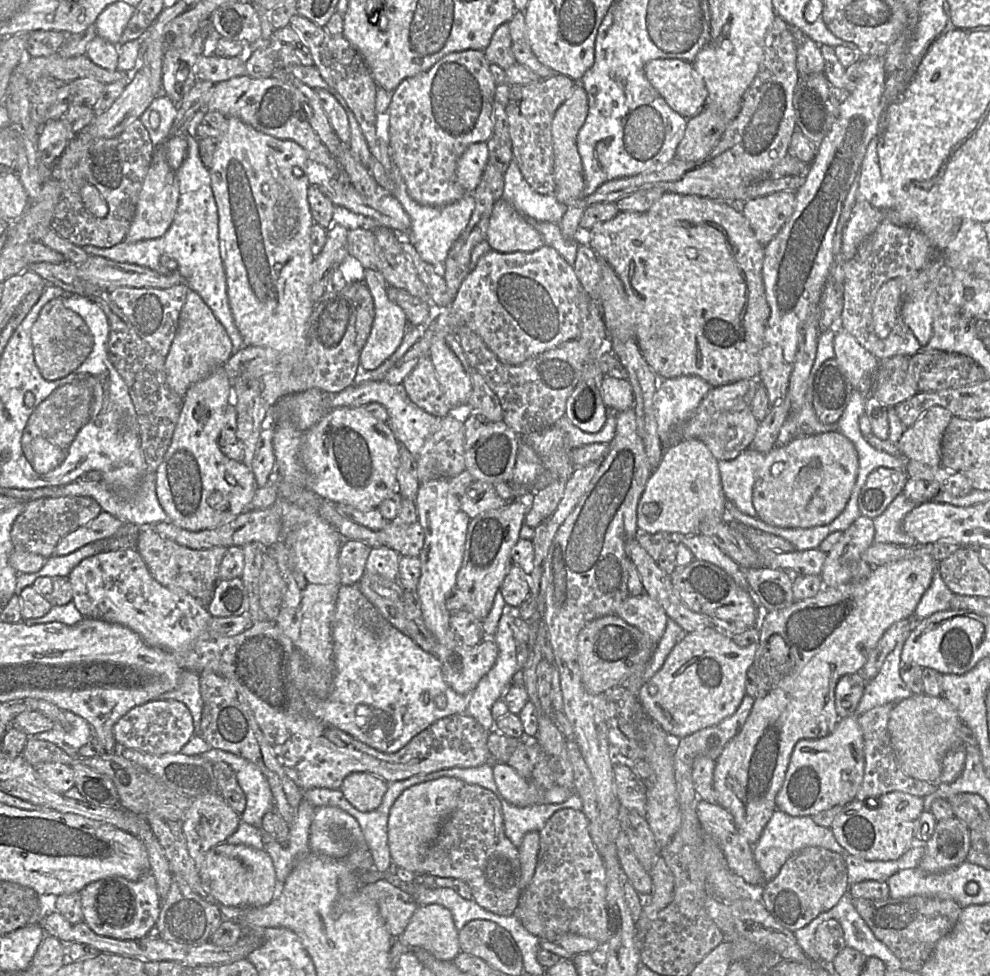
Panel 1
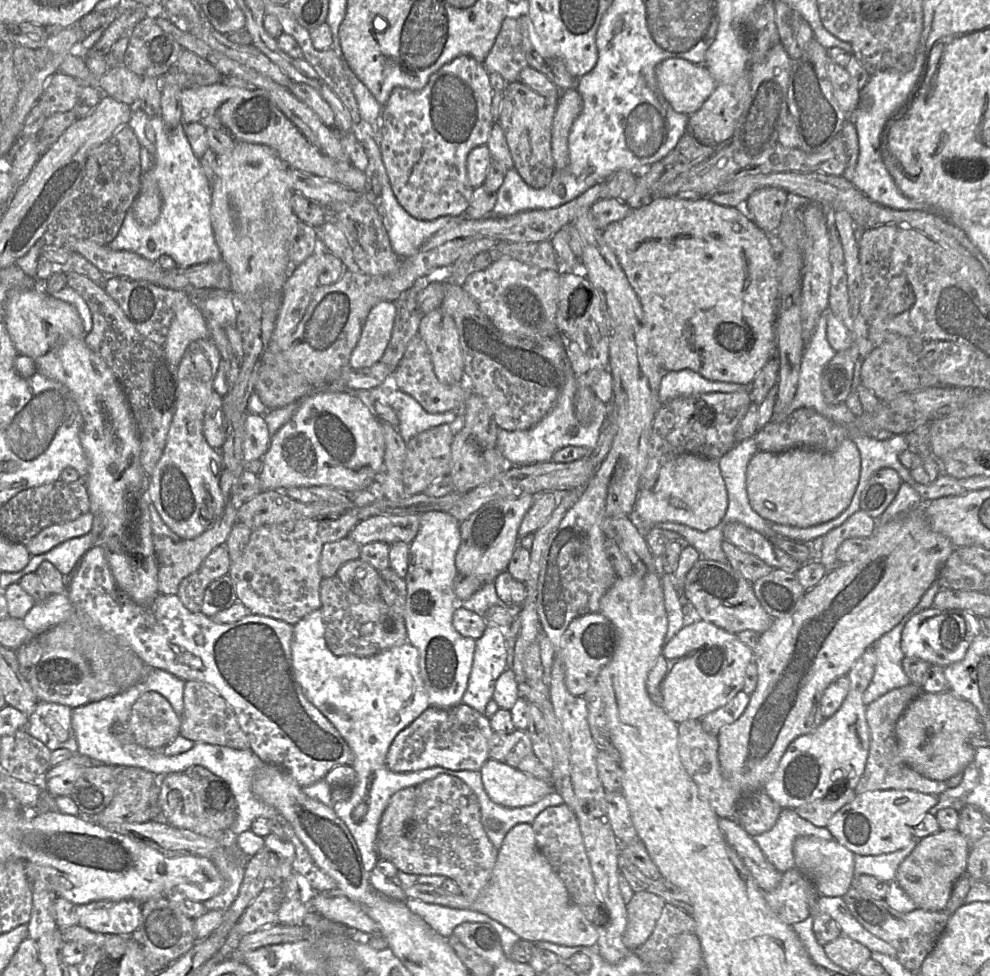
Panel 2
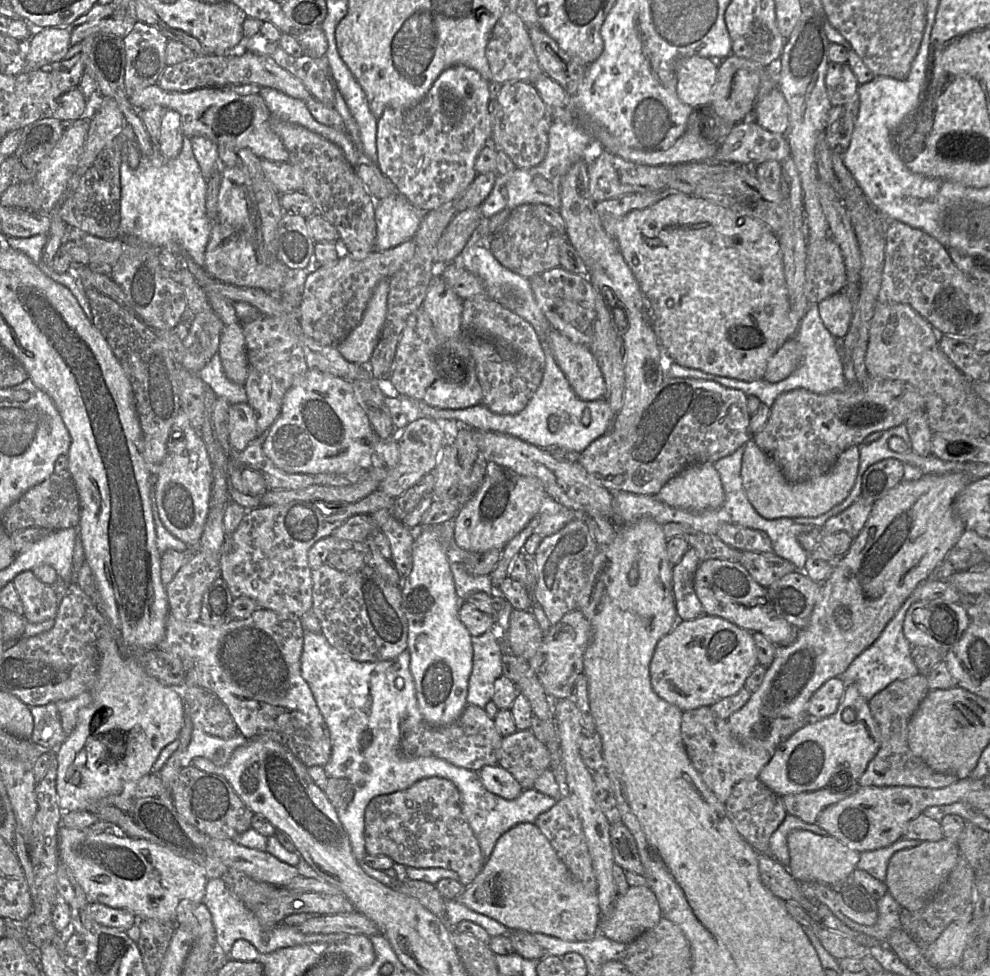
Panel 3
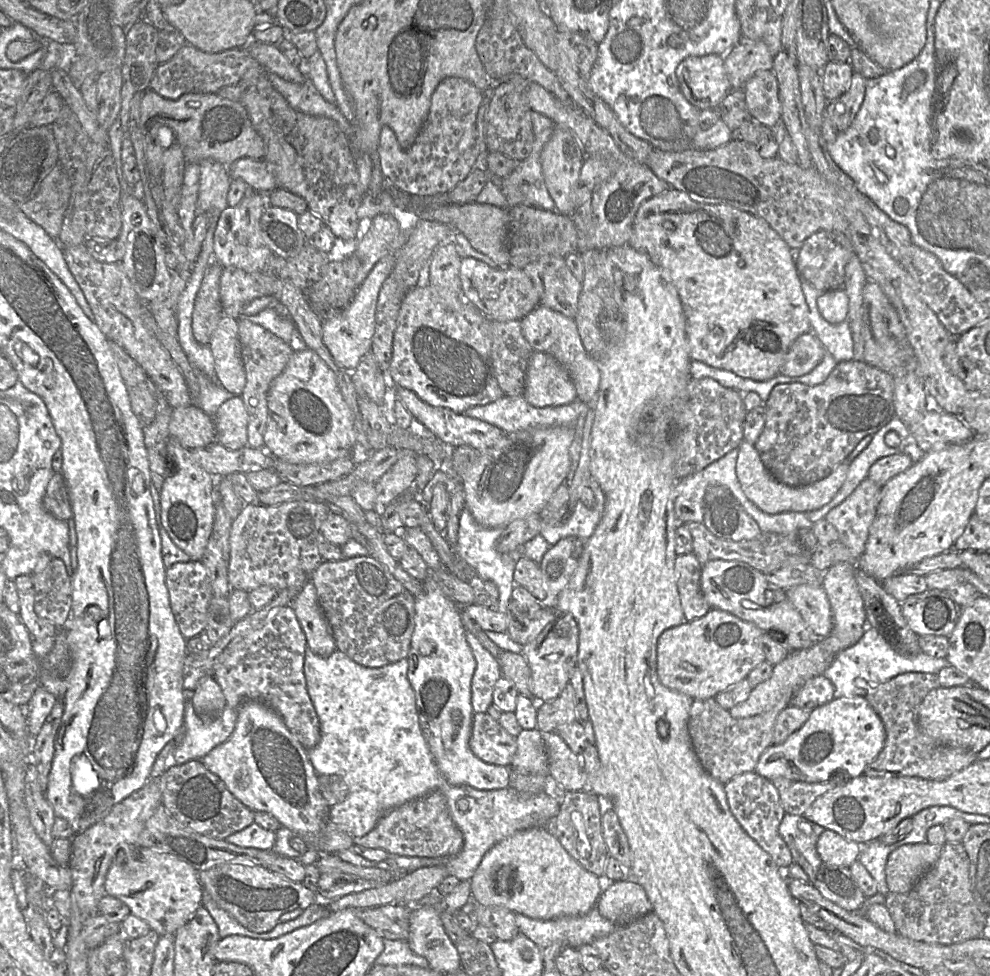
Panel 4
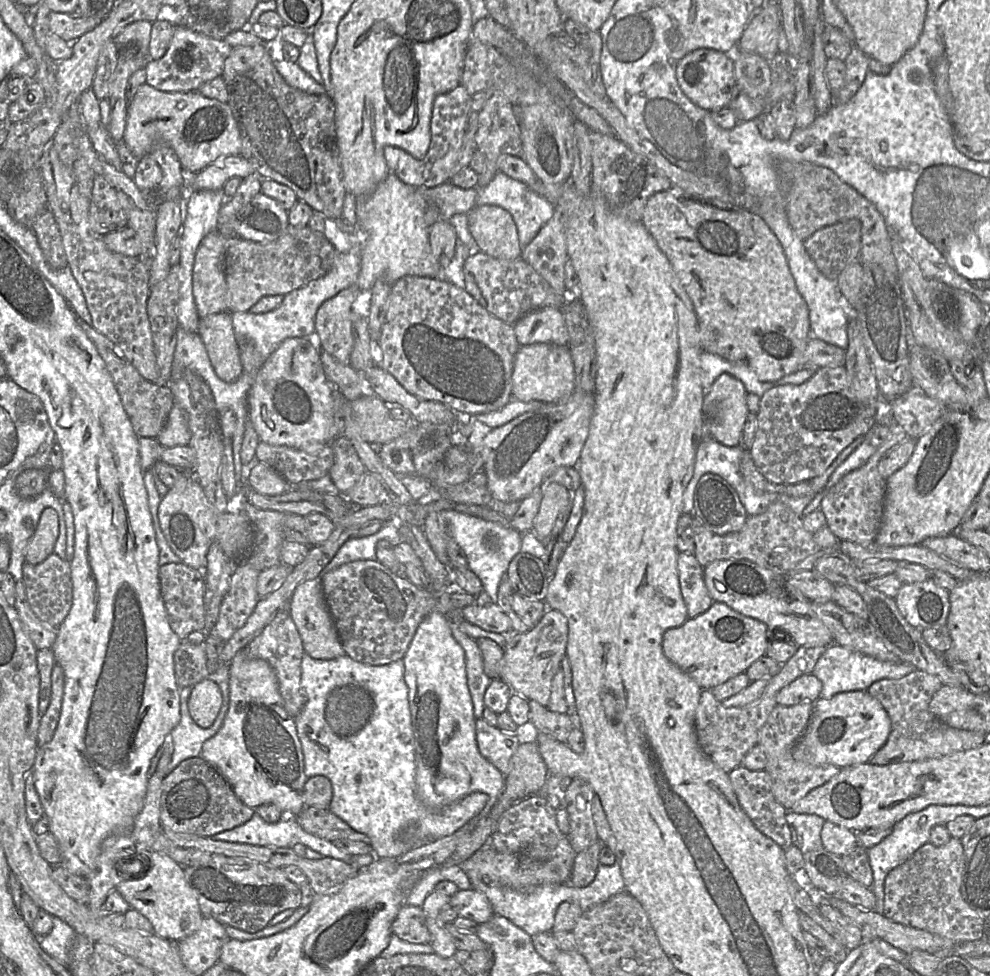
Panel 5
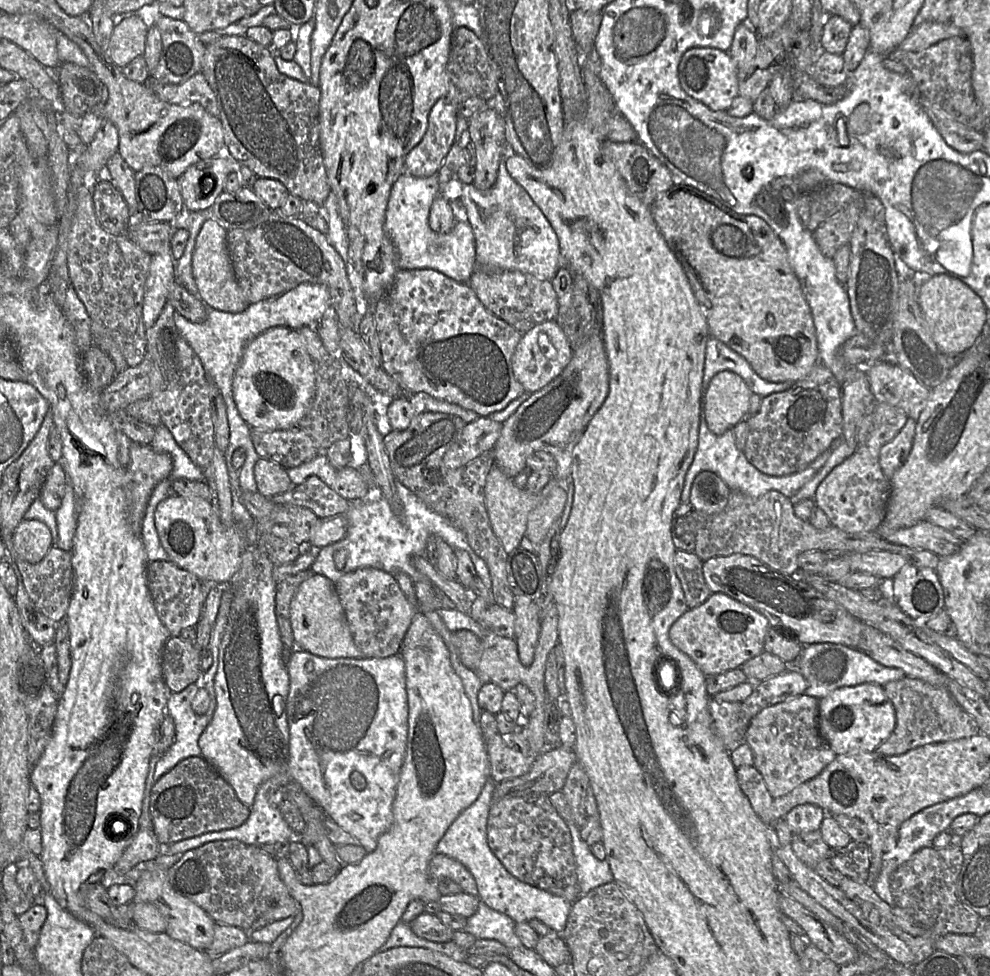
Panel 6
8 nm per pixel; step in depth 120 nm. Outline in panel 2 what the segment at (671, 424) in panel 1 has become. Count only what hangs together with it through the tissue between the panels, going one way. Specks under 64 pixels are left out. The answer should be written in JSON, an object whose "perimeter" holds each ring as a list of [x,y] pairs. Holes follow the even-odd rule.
{"perimeter":[[[689,369],[665,371],[659,389],[659,401],[664,403],[681,396],[713,392],[750,392],[750,388],[751,386],[735,383],[711,381]]]}

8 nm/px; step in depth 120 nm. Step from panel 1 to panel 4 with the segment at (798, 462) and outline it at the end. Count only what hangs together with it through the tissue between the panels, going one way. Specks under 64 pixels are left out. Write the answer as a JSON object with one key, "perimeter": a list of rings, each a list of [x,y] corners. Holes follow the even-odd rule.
{"perimeter":[[[743,440],[738,448],[736,475],[746,497],[761,511],[771,515],[783,512],[808,513],[822,508],[833,499],[845,482],[849,465],[850,463],[844,461],[824,479],[809,485],[791,487],[773,478],[762,463],[754,445]]]}

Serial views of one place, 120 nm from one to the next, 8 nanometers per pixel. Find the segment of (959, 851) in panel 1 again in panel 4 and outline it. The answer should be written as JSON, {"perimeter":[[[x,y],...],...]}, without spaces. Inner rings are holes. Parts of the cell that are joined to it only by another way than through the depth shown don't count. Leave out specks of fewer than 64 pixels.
{"perimeter":[[[928,842],[903,845],[894,850],[886,863],[890,892],[907,893],[938,861],[943,845]]]}

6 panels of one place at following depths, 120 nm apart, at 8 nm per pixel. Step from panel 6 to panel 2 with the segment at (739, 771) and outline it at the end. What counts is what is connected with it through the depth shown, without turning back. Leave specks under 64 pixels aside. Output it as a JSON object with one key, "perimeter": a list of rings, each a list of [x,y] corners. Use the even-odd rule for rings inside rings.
{"perimeter":[[[763,789],[745,790],[736,804],[734,819],[751,837],[770,830],[783,808]]]}

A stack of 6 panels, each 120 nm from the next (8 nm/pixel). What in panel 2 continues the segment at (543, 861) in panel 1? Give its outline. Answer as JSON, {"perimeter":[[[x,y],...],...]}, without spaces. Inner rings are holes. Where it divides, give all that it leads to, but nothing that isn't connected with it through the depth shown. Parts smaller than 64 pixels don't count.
{"perimeter":[[[565,803],[549,807],[536,817],[532,828],[538,850],[565,884],[573,903],[579,906],[590,922],[597,927],[602,927],[606,916],[574,811]]]}

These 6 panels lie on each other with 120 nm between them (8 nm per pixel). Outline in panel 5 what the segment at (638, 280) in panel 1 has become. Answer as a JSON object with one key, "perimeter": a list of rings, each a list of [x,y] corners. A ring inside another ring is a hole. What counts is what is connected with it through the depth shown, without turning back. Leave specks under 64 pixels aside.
{"perimeter":[[[671,186],[668,190],[653,194],[647,200],[640,221],[668,258],[676,277],[693,303],[703,352],[709,352],[730,362],[747,364],[760,382],[777,381],[801,368],[801,356],[812,337],[808,306],[797,290],[782,245],[760,216],[736,205],[727,204],[716,199],[698,198],[677,186]]]}

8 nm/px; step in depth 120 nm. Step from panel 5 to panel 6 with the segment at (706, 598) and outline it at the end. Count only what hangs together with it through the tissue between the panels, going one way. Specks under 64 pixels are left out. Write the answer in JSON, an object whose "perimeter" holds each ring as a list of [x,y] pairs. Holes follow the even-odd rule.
{"perimeter":[[[676,552],[675,570],[689,609],[702,605],[712,594],[704,577],[703,563],[694,552]]]}

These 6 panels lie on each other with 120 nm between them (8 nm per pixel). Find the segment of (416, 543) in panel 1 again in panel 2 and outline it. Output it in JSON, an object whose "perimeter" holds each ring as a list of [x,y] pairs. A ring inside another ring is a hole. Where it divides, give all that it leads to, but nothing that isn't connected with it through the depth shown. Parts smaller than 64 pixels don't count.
{"perimeter":[[[420,514],[407,515],[376,515],[359,522],[348,534],[361,546],[371,542],[385,542],[389,545],[395,542],[411,544],[420,529]]]}

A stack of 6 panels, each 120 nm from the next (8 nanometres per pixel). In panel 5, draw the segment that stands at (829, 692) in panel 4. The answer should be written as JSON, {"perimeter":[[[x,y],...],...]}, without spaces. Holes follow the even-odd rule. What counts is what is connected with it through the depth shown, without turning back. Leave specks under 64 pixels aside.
{"perimeter":[[[812,673],[805,674],[787,686],[783,687],[776,696],[776,701],[782,706],[794,706],[802,702],[815,702],[822,691],[822,682]]]}

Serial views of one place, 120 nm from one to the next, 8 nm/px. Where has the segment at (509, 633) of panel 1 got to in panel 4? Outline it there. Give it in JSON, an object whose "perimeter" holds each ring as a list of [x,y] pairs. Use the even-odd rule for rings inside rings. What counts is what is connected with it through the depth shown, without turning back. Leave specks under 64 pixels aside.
{"perimeter":[[[466,631],[465,637],[476,661],[471,680],[472,709],[474,713],[485,713],[492,704],[494,685],[502,673],[498,660],[482,646],[475,635]]]}

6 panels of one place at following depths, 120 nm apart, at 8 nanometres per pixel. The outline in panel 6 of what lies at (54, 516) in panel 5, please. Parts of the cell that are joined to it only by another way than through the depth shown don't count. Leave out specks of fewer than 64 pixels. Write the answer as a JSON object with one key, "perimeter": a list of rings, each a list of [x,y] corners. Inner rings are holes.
{"perimeter":[[[22,519],[14,530],[10,546],[7,549],[7,556],[21,558],[29,563],[35,564],[40,562],[53,546],[50,529],[46,524],[39,520]]]}

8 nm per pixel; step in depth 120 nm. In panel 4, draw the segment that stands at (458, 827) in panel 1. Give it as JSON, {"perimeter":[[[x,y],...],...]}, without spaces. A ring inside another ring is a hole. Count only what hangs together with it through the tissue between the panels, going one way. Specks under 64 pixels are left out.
{"perimeter":[[[439,791],[430,792],[388,811],[376,826],[354,844],[366,849],[383,849],[391,856],[448,858],[460,853],[463,835],[450,815],[447,800]]]}

